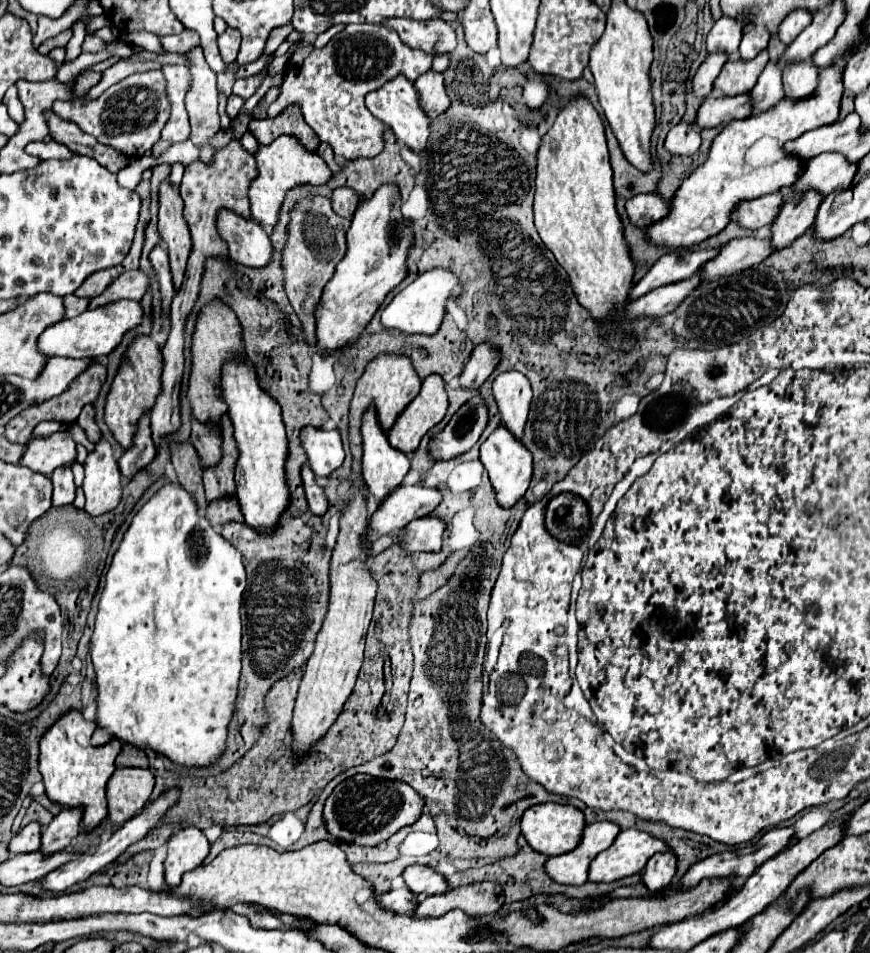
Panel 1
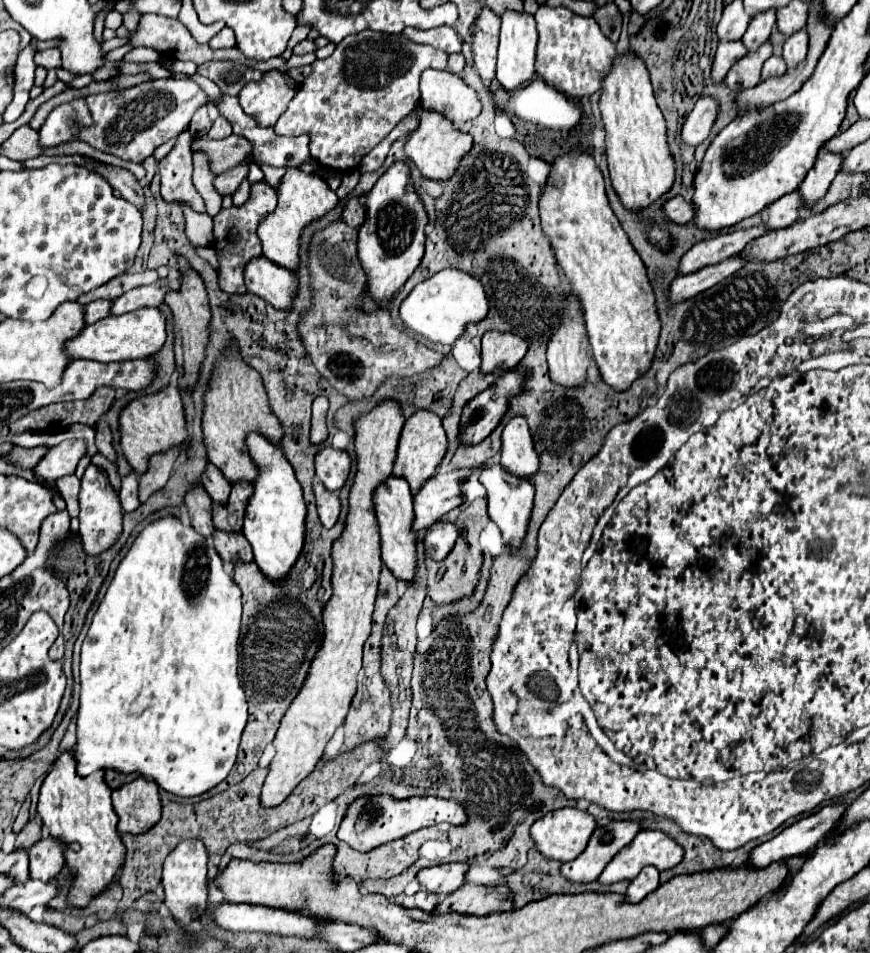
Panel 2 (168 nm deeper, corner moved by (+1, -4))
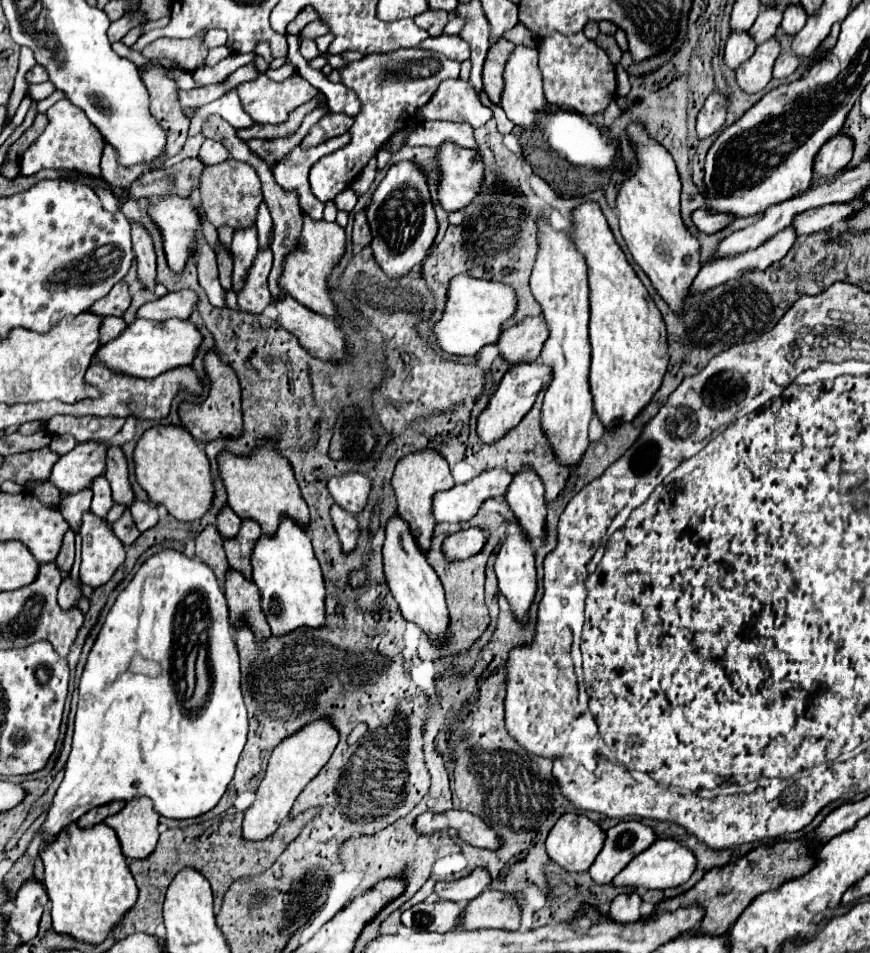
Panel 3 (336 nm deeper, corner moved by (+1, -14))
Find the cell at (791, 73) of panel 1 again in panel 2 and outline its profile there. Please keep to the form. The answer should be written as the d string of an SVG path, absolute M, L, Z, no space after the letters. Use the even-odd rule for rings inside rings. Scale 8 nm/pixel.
M800 30L794 36L790 36L784 44L786 66L796 68L800 62L804 62L806 54L808 54L808 34L806 34L806 30Z

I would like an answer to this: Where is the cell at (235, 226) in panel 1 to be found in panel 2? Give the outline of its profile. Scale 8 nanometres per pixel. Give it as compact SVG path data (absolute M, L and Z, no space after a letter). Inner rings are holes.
M256 256L244 266L244 280L246 288L252 294L262 296L266 302L276 306L278 310L286 310L296 294L296 276L276 262L268 258Z

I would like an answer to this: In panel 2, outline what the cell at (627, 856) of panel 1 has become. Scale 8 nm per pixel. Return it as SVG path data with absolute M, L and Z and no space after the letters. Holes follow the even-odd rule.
M640 830L636 838L620 850L600 874L600 884L634 880L648 864L668 870L682 860L682 848L660 830Z

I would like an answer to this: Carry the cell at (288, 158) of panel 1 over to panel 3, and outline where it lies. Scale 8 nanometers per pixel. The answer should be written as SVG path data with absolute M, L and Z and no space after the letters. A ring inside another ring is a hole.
M304 216L304 228L300 236L298 250L286 256L284 260L284 272L280 276L280 286L300 304L310 308L312 312L320 316L330 316L336 318L336 302L332 300L328 278L334 270L334 266L340 262L340 258L346 252L346 234L344 228L338 224L328 224L326 220L314 222L308 216Z

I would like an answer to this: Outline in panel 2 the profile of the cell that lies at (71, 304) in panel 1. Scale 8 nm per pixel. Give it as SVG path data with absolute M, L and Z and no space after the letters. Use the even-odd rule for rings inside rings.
M96 300L96 302L90 302L84 306L84 322L86 324L92 324L100 318L106 318L110 312L110 300Z

